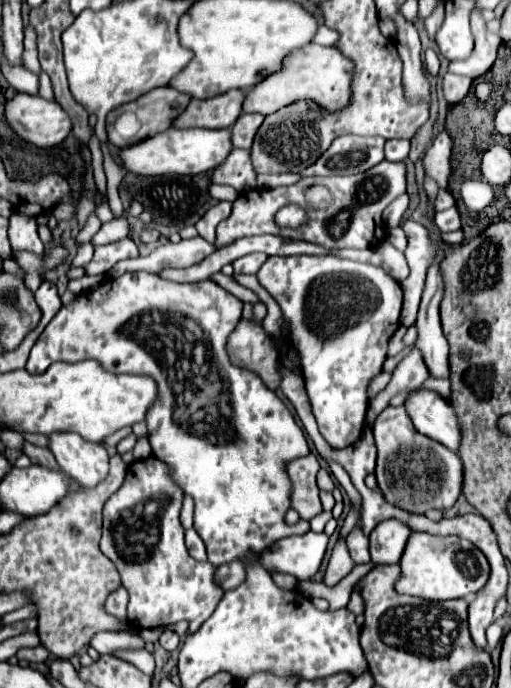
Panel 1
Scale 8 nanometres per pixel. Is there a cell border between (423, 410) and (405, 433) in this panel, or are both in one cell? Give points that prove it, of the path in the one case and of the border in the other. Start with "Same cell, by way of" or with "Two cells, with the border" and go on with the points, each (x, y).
Two cells, with the border (405, 406), (418, 433), (433, 439), (435, 442), (444, 445), (444, 447), (450, 448), (455, 454), (459, 454)

